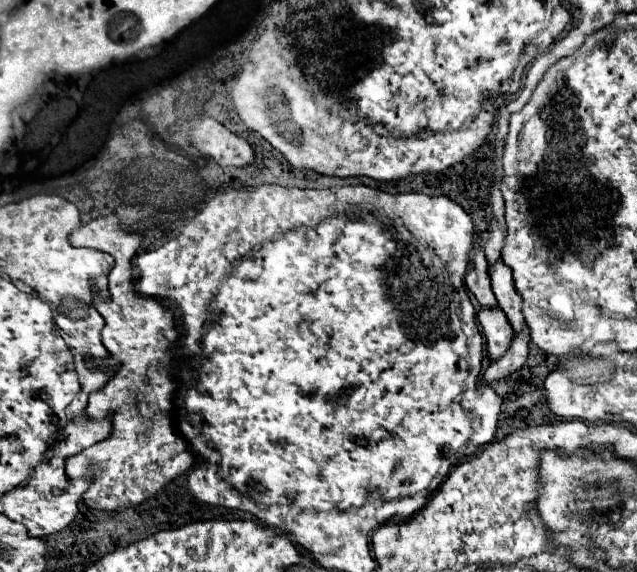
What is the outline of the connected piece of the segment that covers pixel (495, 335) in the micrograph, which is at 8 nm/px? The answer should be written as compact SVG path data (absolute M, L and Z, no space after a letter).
M481 306L477 312L477 320L483 328L485 340L487 340L487 352L491 360L497 360L509 346L511 338L513 338L513 330L511 324L507 322L507 316L503 314L503 310L499 310L497 306Z

